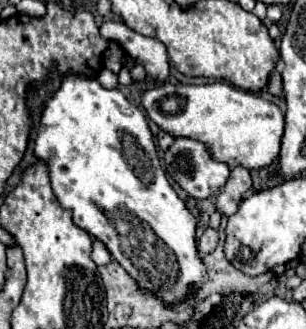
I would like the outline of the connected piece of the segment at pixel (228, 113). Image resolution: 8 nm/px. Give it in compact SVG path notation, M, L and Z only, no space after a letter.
M217 81L209 85L155 85L143 93L143 107L151 121L173 137L191 137L209 145L217 161L229 167L263 169L279 157L279 145L285 129L283 111L253 93L235 89L231 83Z

